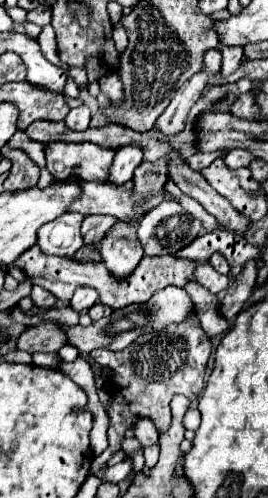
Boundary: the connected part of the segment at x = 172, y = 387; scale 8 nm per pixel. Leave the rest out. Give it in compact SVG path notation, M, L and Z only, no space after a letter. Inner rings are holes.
M193 314L185 324L169 324L161 332L147 332L139 336L129 348L121 352L111 350L95 350L91 358L101 366L109 366L115 370L110 384L111 405L109 414L109 448L93 460L91 474L97 474L101 466L109 462L109 458L121 450L121 442L125 432L133 424L135 418L149 416L159 432L165 432L171 424L169 416L169 402L175 394L189 396L189 400L197 400L205 388L205 366L211 356L211 342L203 332L197 316ZM149 380L149 382L147 382Z

